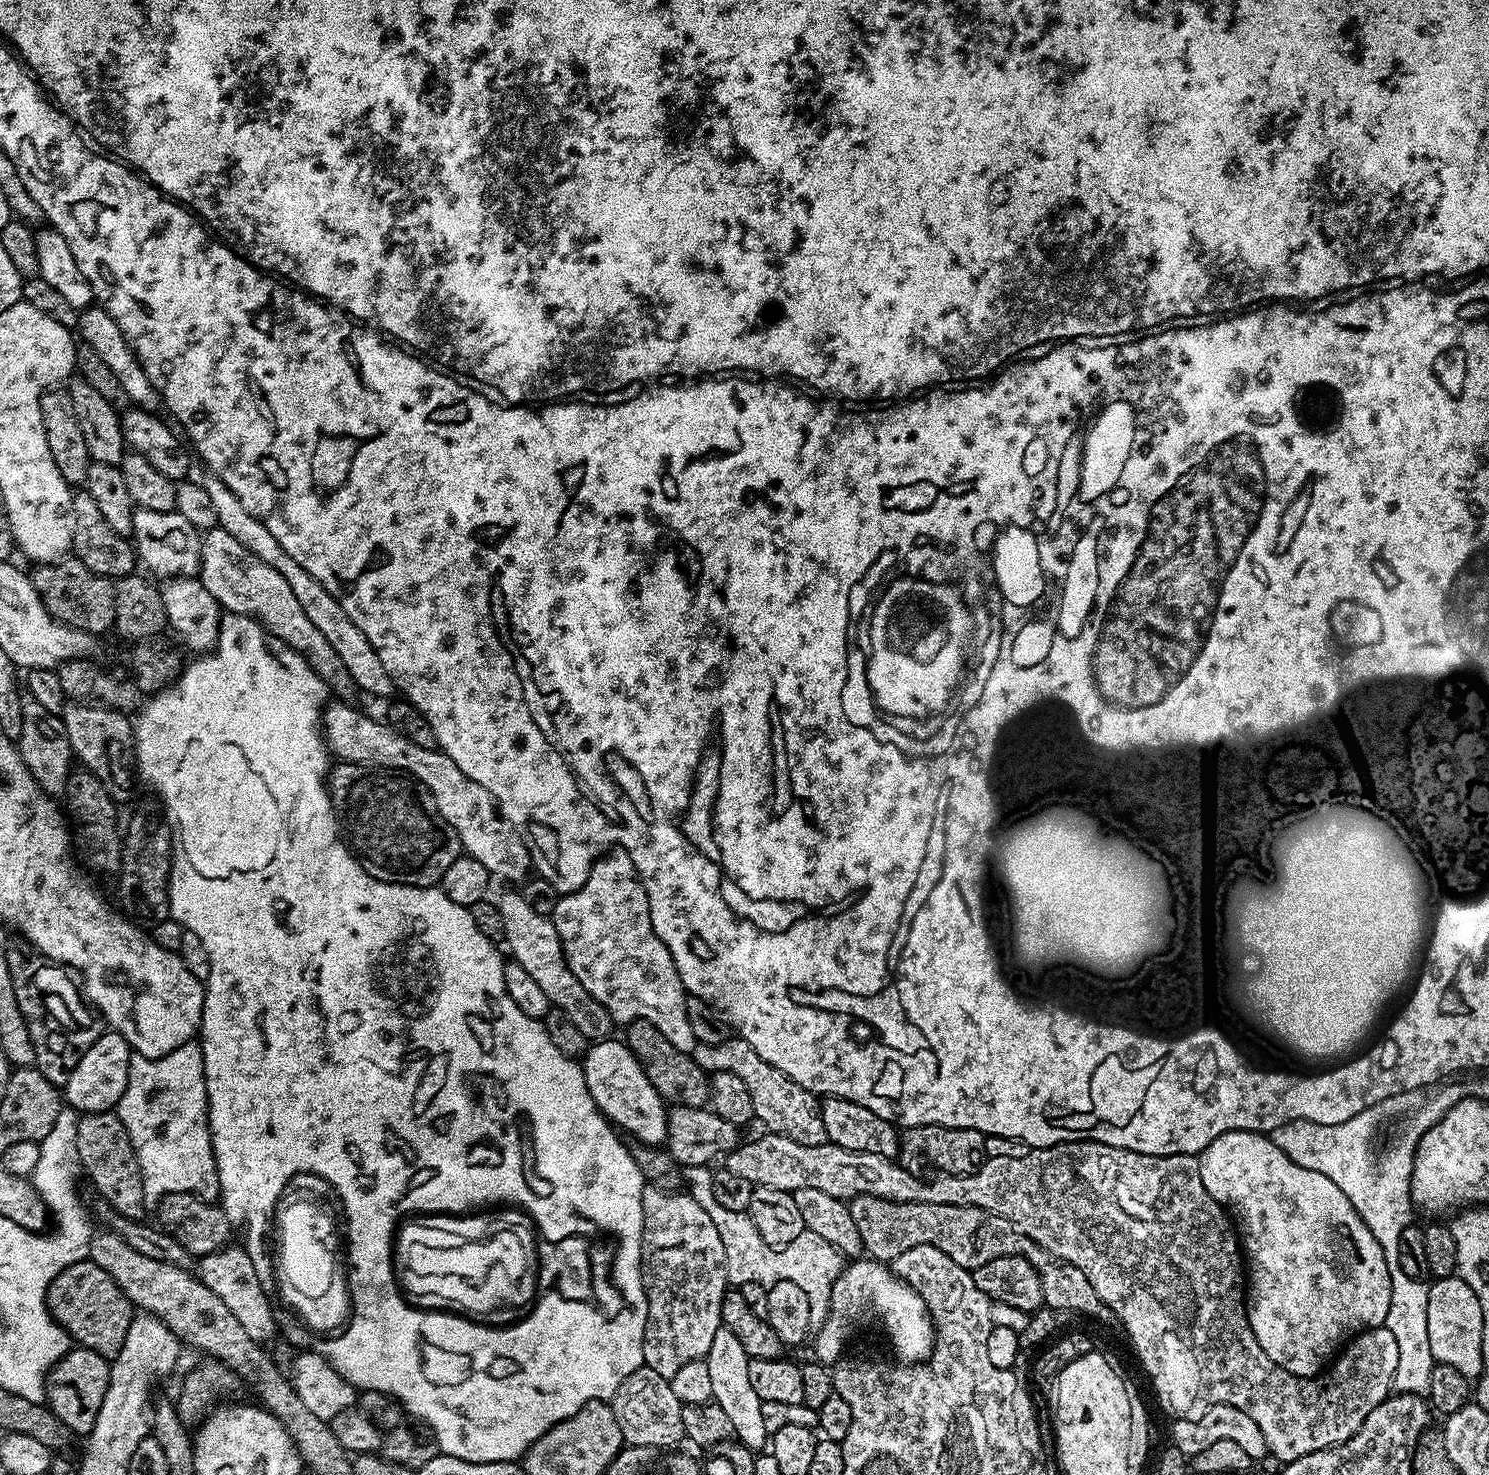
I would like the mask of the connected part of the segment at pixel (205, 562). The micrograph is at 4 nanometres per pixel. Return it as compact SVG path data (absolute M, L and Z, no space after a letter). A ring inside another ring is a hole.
M218 526L203 533L198 553L198 579L220 603L225 613L251 616L253 620L260 621L283 644L301 652L308 659L308 665L322 677L337 697L348 698L348 695L354 692L351 676L342 659L334 652L333 646L330 646L330 642L322 636L317 626L307 618L306 610L302 610L298 598L294 598L286 578L282 578L282 574L278 574L274 566L266 566L262 558L250 554L250 550L246 550L246 546L238 542L238 538L226 534L226 530Z

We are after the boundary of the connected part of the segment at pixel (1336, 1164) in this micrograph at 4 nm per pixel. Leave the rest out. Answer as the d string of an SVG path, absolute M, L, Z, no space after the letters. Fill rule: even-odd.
M1440 1092L1413 1112L1408 1112L1412 1108L1408 1100L1411 1099L1407 1095L1391 1096L1381 1104L1370 1106L1354 1114L1354 1118L1346 1118L1346 1122L1338 1122L1334 1126L1305 1120L1286 1122L1272 1131L1270 1139L1274 1146L1278 1146L1278 1150L1282 1150L1282 1154L1298 1162L1298 1166L1306 1166L1306 1170L1318 1170L1318 1174L1326 1174L1326 1178L1330 1178L1330 1182L1334 1182L1334 1186L1338 1186L1338 1190L1342 1190L1342 1194L1350 1198L1350 1206L1354 1206L1370 1234L1374 1234L1378 1246L1382 1246L1392 1283L1390 1314L1386 1314L1383 1327L1388 1328L1398 1342L1398 1370L1394 1370L1392 1386L1397 1393L1427 1397L1430 1374L1437 1365L1430 1354L1430 1337L1426 1334L1428 1284L1423 1280L1410 1278L1410 1274L1402 1270L1396 1257L1396 1247L1402 1230L1406 1230L1406 1226L1414 1220L1412 1159L1416 1153L1416 1144L1422 1134L1426 1134L1426 1130L1437 1124L1441 1116L1452 1107L1454 1096L1448 1092ZM1391 1116L1404 1116L1404 1121L1388 1148L1382 1149L1376 1158L1376 1120L1388 1120Z

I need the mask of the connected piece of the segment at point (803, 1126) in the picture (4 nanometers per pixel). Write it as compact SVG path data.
M729 1038L721 1044L697 1044L690 1054L703 1072L738 1074L738 1078L746 1082L746 1090L750 1090L755 1119L761 1120L767 1131L777 1132L786 1138L794 1138L794 1142L802 1142L802 1146L828 1143L826 1126L822 1126L821 1101L816 1093L806 1090L801 1084L782 1074L782 1070L770 1066L770 1062L762 1059L745 1040Z

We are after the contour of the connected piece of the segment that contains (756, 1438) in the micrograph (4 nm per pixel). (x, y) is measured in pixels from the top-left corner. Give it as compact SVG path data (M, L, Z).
M722 1326L718 1334L714 1334L714 1343L710 1345L706 1359L714 1390L712 1400L722 1406L722 1410L730 1418L736 1431L735 1439L753 1450L760 1450L763 1444L765 1447L770 1434L762 1423L762 1402L758 1394L754 1394L754 1386L750 1386L750 1358L746 1350L742 1350L742 1342L738 1342L732 1331Z

